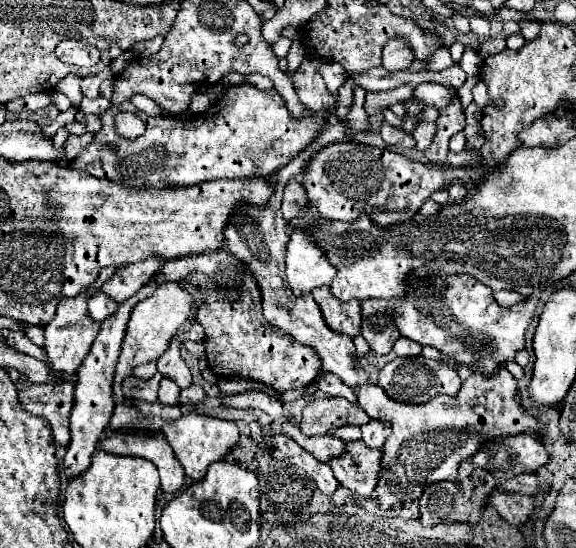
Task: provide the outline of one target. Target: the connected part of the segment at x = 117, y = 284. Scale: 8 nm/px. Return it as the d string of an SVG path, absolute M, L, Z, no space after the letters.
M157 256L145 262L129 264L125 268L119 268L115 276L101 286L101 290L115 302L125 302L133 294L137 294L159 268L161 268L161 260Z

